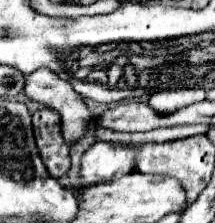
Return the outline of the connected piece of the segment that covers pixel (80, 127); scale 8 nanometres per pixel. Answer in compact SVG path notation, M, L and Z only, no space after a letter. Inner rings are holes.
M40 68L38 72L26 76L24 92L30 100L56 110L62 116L62 134L66 144L74 144L86 134L94 118L90 108L72 90L72 86L58 78L52 70Z

